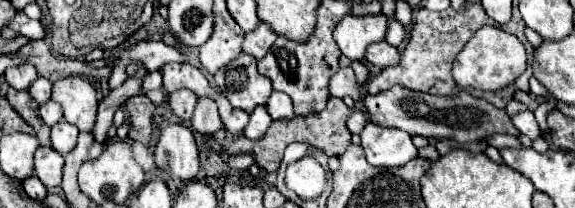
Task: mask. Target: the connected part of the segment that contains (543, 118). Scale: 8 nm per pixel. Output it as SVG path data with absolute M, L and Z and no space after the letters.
M551 97L550 102L540 104L538 108L534 111L536 121L539 124L542 134L549 132L549 128L547 125L547 115L550 111L554 109L556 109L556 105L553 97Z

